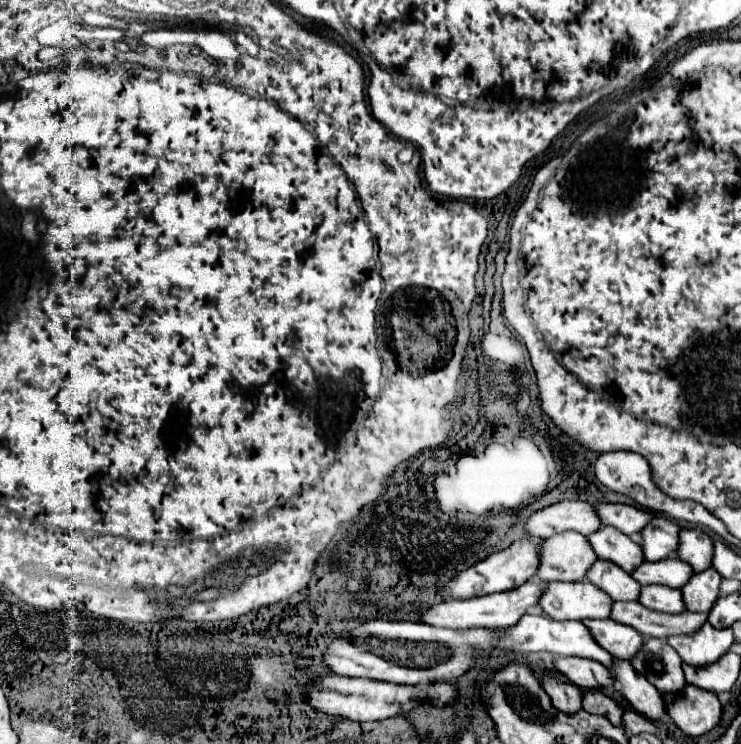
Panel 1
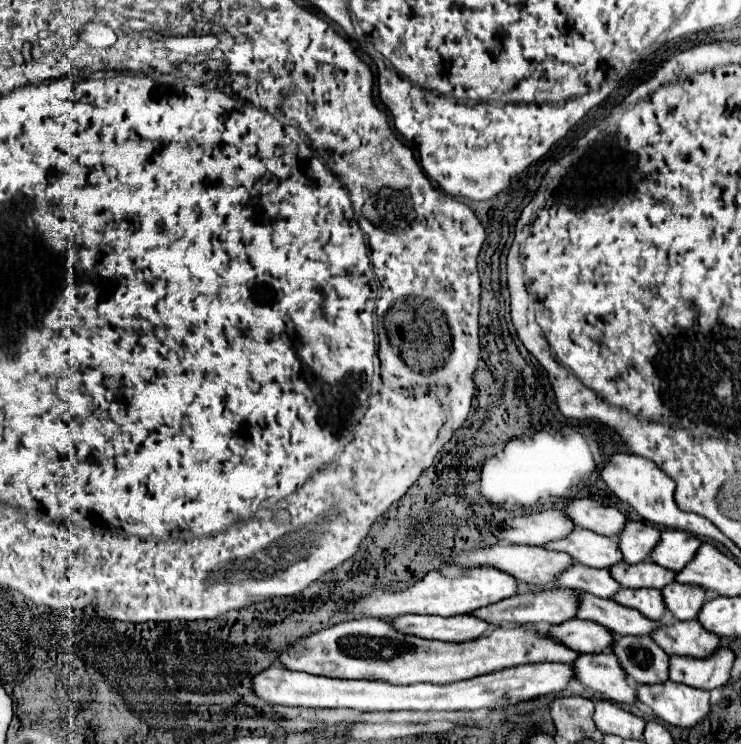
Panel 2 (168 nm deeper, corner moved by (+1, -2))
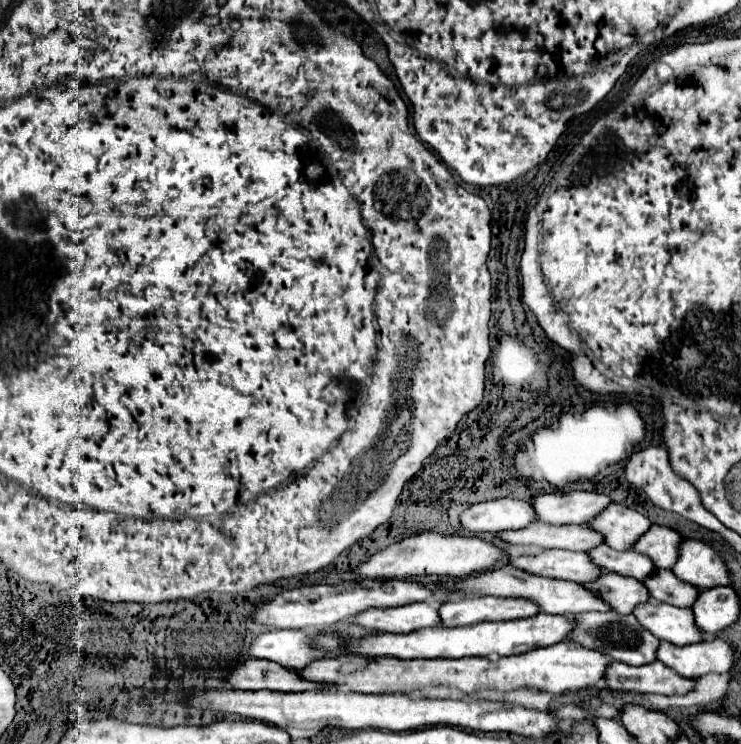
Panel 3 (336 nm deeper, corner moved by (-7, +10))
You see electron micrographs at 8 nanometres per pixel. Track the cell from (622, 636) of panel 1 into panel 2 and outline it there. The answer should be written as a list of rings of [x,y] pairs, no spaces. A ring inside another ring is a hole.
[[[567,620],[565,624],[557,624],[549,630],[551,636],[561,640],[565,646],[577,652],[603,652],[613,644],[613,632],[601,628],[601,624],[593,624],[593,620]]]

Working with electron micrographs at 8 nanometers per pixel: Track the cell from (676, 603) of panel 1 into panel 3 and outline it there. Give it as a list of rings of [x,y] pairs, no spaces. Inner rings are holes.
[[[605,572],[597,580],[585,582],[583,586],[617,614],[631,614],[637,604],[649,600],[649,592],[645,592],[645,586],[639,580],[617,576],[613,572]]]

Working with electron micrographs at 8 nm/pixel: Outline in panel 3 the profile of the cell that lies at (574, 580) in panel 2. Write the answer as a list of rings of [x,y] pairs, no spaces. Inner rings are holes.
[[[543,550],[539,554],[517,556],[507,564],[529,574],[557,580],[571,580],[579,584],[601,576],[601,570],[593,568],[593,564],[589,564],[589,558],[583,552],[569,552],[569,550]]]

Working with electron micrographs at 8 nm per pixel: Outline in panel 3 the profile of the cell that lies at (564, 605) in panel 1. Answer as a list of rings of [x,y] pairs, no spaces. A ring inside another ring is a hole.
[[[495,596],[453,598],[439,608],[439,620],[445,628],[471,626],[479,622],[519,620],[535,616],[539,608],[527,600],[501,600]]]

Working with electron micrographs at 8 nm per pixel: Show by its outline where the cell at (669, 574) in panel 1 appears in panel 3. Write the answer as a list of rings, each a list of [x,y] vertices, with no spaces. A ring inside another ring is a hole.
[[[599,544],[587,554],[589,560],[605,572],[617,572],[621,576],[631,576],[637,580],[645,580],[645,576],[651,576],[655,572],[653,564],[649,564],[649,558],[637,556],[637,552],[633,550],[613,552],[613,548],[605,548],[605,544]]]

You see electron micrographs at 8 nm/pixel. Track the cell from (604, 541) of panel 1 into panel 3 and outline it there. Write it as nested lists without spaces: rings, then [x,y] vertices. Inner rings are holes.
[[[531,522],[521,530],[505,530],[495,534],[505,544],[521,544],[521,546],[537,546],[537,548],[565,548],[573,552],[587,552],[601,544],[601,536],[597,532],[589,532],[585,524],[565,524],[565,526],[549,526],[541,522]]]

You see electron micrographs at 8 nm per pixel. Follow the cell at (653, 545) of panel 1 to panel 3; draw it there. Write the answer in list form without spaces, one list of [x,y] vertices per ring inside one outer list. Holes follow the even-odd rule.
[[[611,502],[601,514],[589,520],[587,526],[599,532],[605,544],[611,546],[613,550],[627,550],[629,544],[633,544],[633,540],[641,536],[641,532],[649,530],[651,522],[643,514],[623,504]]]

